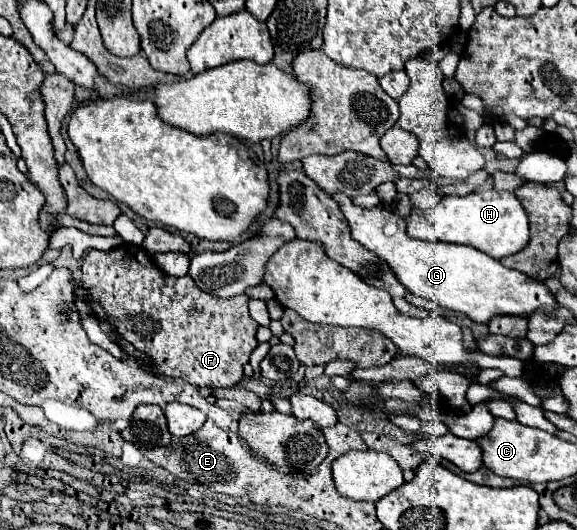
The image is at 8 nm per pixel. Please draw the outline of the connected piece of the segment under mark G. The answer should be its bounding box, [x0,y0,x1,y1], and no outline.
[333,192,558,324]

